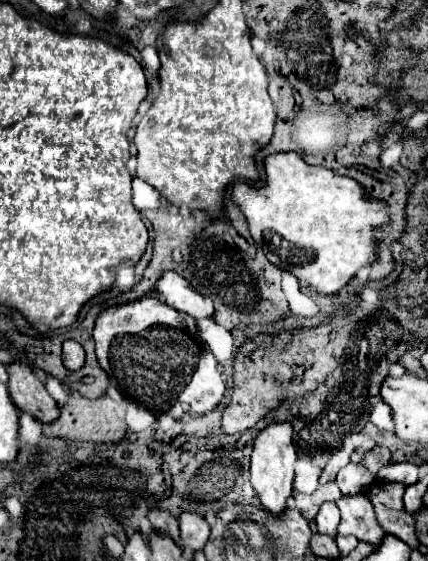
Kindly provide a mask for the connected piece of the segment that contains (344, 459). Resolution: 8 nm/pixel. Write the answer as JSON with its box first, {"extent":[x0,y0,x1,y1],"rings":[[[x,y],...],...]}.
{"extent":[319,442,353,484],"rings":[[[343,442],[341,448],[333,450],[331,452],[331,458],[329,458],[329,462],[327,462],[327,466],[325,466],[325,470],[323,470],[321,478],[319,478],[319,484],[325,484],[325,482],[335,480],[339,468],[345,466],[350,461],[351,452],[353,452],[353,444],[351,442]]]}

